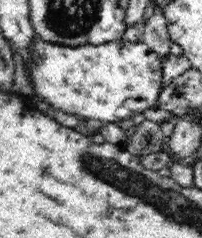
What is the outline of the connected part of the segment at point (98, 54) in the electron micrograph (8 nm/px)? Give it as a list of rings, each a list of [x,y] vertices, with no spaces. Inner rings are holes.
[[[34,34],[26,54],[25,72],[43,102],[65,114],[126,125],[137,113],[156,108],[162,88],[161,57],[145,43],[121,39],[105,44],[67,46]]]

